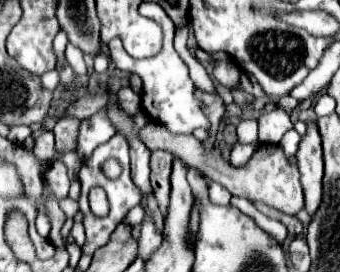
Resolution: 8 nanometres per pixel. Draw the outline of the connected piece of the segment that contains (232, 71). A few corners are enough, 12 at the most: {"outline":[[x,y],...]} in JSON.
{"outline":[[215,62],[213,76],[235,88],[239,68],[233,62]]}

